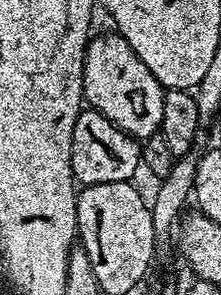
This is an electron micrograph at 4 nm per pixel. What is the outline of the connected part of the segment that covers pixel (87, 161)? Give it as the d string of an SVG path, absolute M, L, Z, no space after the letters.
M82 109L75 120L71 144L73 177L82 187L130 181L134 177L132 174L137 169L139 171L142 169L141 148L142 143L138 139L131 137L130 134L124 134L98 110Z

